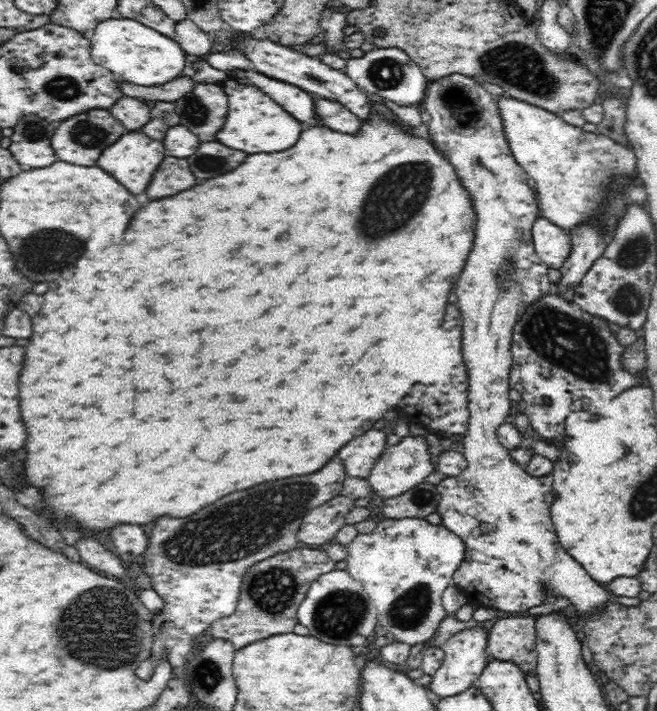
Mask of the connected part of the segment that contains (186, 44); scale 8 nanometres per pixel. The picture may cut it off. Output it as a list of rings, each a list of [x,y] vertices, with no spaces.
[[[188,18],[177,22],[175,31],[174,38],[186,55],[205,58],[211,54],[210,50],[217,32],[206,32]]]

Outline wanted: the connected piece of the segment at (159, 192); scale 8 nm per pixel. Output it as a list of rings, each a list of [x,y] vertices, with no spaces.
[[[166,156],[162,166],[154,174],[154,178],[146,190],[146,196],[148,198],[164,198],[164,196],[172,196],[182,190],[188,190],[192,186],[196,186],[196,178],[190,172],[188,162],[182,158]]]

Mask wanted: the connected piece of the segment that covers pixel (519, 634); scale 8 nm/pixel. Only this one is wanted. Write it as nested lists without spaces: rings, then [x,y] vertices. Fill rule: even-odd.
[[[505,616],[490,628],[487,652],[498,661],[512,662],[524,673],[524,678],[537,669],[536,625],[533,617]]]

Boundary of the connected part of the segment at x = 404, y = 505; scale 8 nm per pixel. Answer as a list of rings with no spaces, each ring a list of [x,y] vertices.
[[[422,482],[397,497],[384,499],[381,511],[385,518],[421,518],[440,509],[441,494],[437,486]]]

